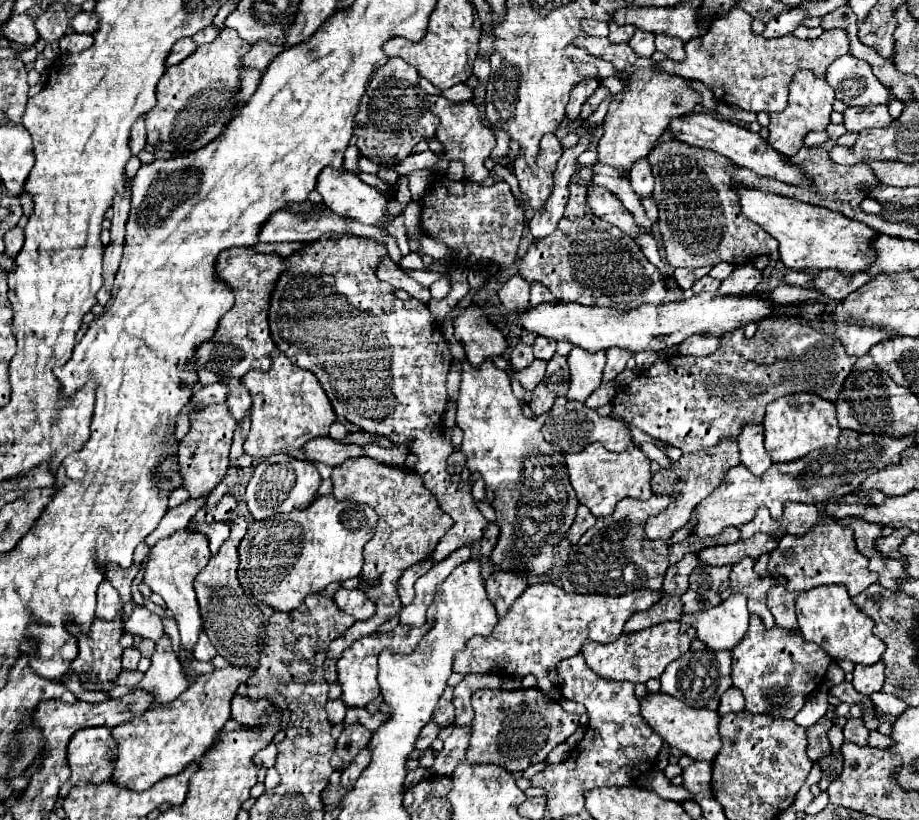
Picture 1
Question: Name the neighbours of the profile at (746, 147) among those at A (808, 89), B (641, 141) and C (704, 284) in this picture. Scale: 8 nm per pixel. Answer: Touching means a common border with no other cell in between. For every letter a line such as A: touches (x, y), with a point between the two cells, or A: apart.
A: touches (776, 150)
B: touches (677, 116)
C: apart

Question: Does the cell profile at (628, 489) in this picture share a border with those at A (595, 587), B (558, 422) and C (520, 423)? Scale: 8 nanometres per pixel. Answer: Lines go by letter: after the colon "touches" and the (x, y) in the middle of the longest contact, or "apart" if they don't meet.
A: touches (622, 500)
B: touches (602, 445)
C: touches (569, 480)

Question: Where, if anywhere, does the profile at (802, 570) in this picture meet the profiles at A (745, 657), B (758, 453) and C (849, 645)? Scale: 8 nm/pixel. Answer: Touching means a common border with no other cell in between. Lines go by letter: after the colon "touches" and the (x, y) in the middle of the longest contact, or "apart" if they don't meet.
A: apart
B: apart
C: touches (829, 584)

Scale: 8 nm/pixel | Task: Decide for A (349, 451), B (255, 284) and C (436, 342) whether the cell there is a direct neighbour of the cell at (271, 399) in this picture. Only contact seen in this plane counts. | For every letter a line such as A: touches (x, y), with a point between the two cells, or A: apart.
A: touches (313, 439)
B: touches (259, 369)
C: touches (316, 379)

